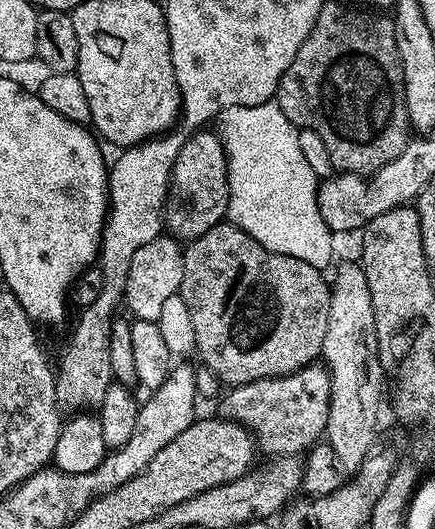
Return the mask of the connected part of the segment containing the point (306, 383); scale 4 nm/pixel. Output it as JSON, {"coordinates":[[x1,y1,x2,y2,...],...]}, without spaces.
{"coordinates":[[315,362,288,376,273,376,247,384,235,384,221,397,221,415,242,424,253,435,257,447,267,452,267,457,301,457,325,437,330,410,330,370]]}

